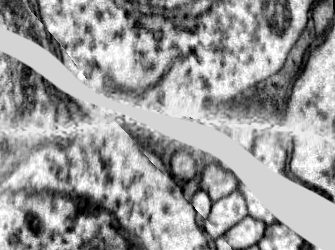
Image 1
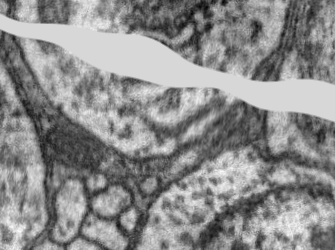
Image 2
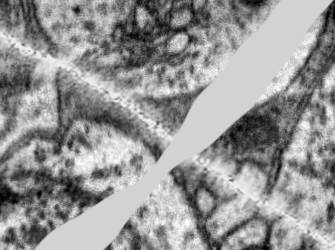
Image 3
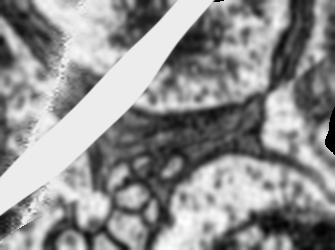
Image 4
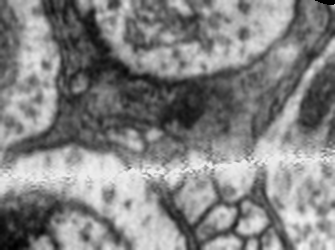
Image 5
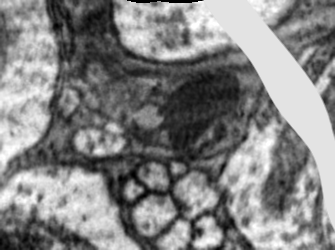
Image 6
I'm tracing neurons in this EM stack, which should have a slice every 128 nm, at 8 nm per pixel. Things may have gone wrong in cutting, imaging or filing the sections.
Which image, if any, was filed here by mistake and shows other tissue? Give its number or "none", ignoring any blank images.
none

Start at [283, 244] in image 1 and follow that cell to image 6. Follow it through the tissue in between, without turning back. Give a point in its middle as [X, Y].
[209, 236]

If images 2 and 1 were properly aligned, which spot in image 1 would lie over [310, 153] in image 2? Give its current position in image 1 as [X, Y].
[30, 147]

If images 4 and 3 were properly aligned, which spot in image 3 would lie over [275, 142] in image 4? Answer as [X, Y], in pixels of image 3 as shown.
[46, 112]

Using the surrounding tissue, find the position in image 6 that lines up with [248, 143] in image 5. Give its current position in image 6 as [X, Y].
[245, 148]

